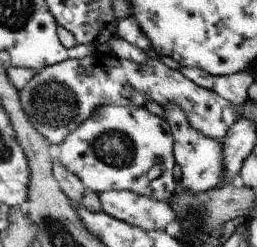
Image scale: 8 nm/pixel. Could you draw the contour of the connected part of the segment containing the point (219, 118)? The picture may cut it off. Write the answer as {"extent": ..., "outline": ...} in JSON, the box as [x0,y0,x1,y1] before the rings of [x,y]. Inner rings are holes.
{"extent":[20,51,241,144],"outline":[[[95,51],[83,60],[67,59],[40,69],[20,90],[21,106],[33,126],[52,144],[61,144],[71,133],[92,117],[103,105],[145,106],[154,102],[159,106],[177,104],[189,120],[189,126],[201,134],[220,141],[241,115],[237,106],[221,98],[212,89],[197,86],[181,71],[172,70],[157,57],[140,64],[118,57],[112,52]]]}

